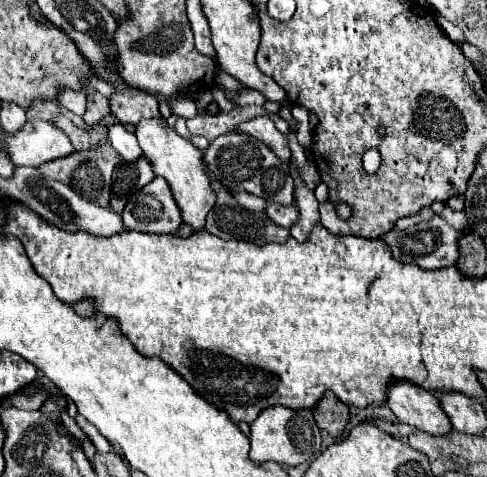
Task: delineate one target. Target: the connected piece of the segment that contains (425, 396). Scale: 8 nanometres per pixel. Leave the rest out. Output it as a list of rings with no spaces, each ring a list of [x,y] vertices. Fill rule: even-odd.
[[[406,379],[392,381],[386,389],[388,409],[402,421],[430,435],[442,435],[452,429],[450,419],[442,413],[436,395]]]

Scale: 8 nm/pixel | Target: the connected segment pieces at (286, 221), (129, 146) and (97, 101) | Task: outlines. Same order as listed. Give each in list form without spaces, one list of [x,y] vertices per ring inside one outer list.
[[[270,203],[266,207],[266,213],[274,223],[278,223],[280,227],[286,227],[286,229],[290,229],[298,221],[298,215],[300,215],[298,207],[294,207],[294,205],[284,207],[284,205],[278,205],[278,203]]]
[[[110,125],[108,131],[110,131],[110,145],[120,153],[120,157],[126,163],[136,163],[136,159],[142,157],[136,135],[126,131],[124,125]]]
[[[98,91],[90,93],[88,95],[88,107],[86,107],[86,113],[84,113],[84,121],[88,125],[96,125],[100,123],[104,117],[110,115],[110,103],[104,95],[100,95]]]

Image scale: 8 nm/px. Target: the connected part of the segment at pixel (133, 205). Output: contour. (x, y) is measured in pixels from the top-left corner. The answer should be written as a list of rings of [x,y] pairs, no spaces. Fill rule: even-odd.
[[[156,177],[128,199],[122,219],[126,229],[142,233],[176,233],[182,225],[180,209],[162,177]]]

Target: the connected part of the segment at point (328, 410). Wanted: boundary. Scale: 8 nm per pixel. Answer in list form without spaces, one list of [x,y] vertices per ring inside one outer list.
[[[326,391],[314,407],[314,419],[320,429],[328,431],[332,437],[340,437],[344,427],[350,421],[348,405],[344,405],[340,399],[336,399],[336,395],[332,395],[332,391]]]

